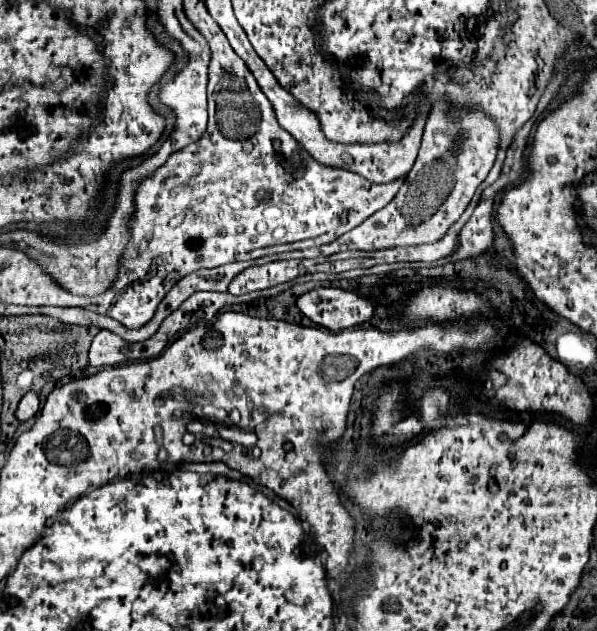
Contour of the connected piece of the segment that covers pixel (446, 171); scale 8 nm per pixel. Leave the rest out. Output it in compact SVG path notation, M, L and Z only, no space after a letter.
M436 100L422 138L422 146L414 168L406 176L404 186L396 198L380 212L366 218L356 230L341 235L332 243L320 248L308 248L298 252L272 254L270 260L311 259L348 250L382 250L394 246L418 246L440 240L446 230L460 218L470 204L476 188L488 176L496 152L498 152L498 124L480 108L468 108L462 118L452 118L452 106L446 100Z

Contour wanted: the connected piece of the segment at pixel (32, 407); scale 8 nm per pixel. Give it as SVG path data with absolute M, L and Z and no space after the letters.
M28 392L28 394L26 394L26 396L20 400L20 404L18 404L18 408L16 408L16 418L18 418L20 422L24 422L24 420L30 420L32 416L36 416L38 408L40 408L38 394L32 394L32 392Z

